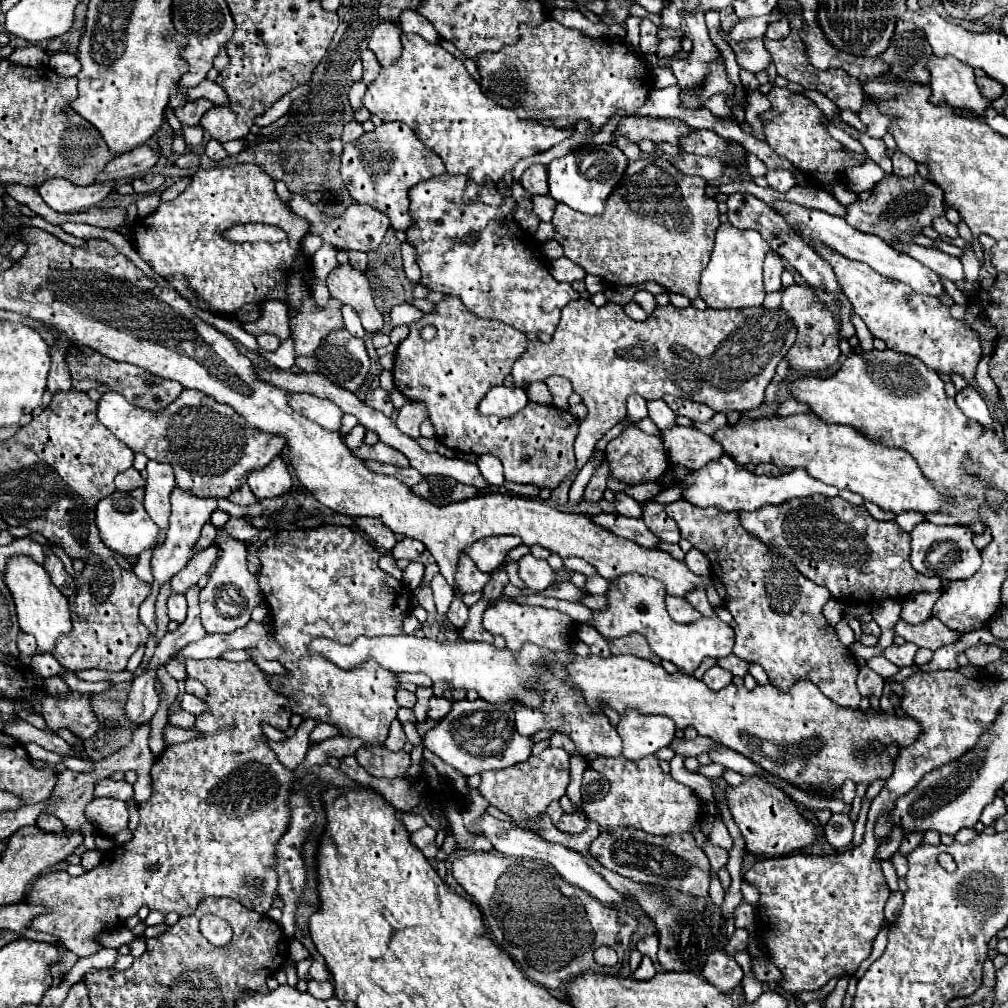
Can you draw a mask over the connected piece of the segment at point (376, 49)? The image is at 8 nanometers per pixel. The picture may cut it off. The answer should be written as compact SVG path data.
M380 22L374 28L370 42L368 42L368 48L376 54L382 68L388 68L390 64L394 64L394 60L398 60L398 54L402 54L401 34L400 26L390 24L390 22Z

